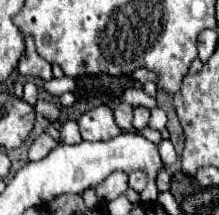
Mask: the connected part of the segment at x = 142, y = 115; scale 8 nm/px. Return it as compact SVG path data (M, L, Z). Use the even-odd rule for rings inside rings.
M134 108L134 118L132 118L132 126L140 132L146 124L148 124L148 116L150 112L146 108Z

